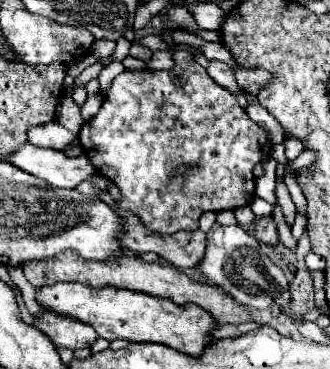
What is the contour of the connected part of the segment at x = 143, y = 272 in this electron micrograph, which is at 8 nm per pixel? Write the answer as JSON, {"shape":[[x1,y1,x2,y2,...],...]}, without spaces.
{"shape":[[62,253,60,257,52,257,52,261,36,261,36,265,24,265,22,271,34,287,54,285,56,281,73,281,84,285,88,283,88,286,93,288,114,286,140,291,152,297,172,299,176,305,188,305,188,303,200,305,216,319,216,325,242,325,252,321,252,313,244,309,240,303,236,303,236,299,222,293,222,289,216,289,206,283,190,281,182,271,178,271,172,265,146,263,140,257,128,257,128,261,120,261,120,265,112,265,112,261,80,261,76,253]]}

